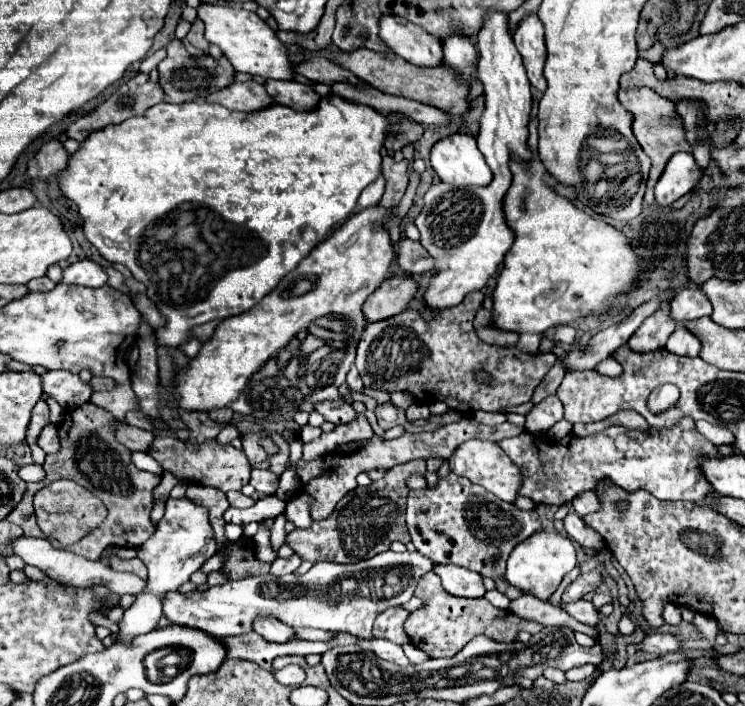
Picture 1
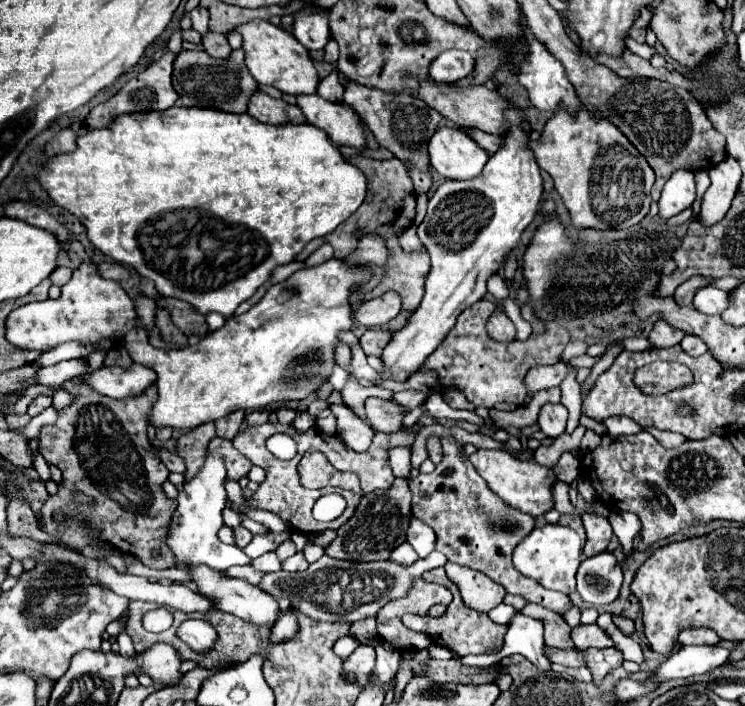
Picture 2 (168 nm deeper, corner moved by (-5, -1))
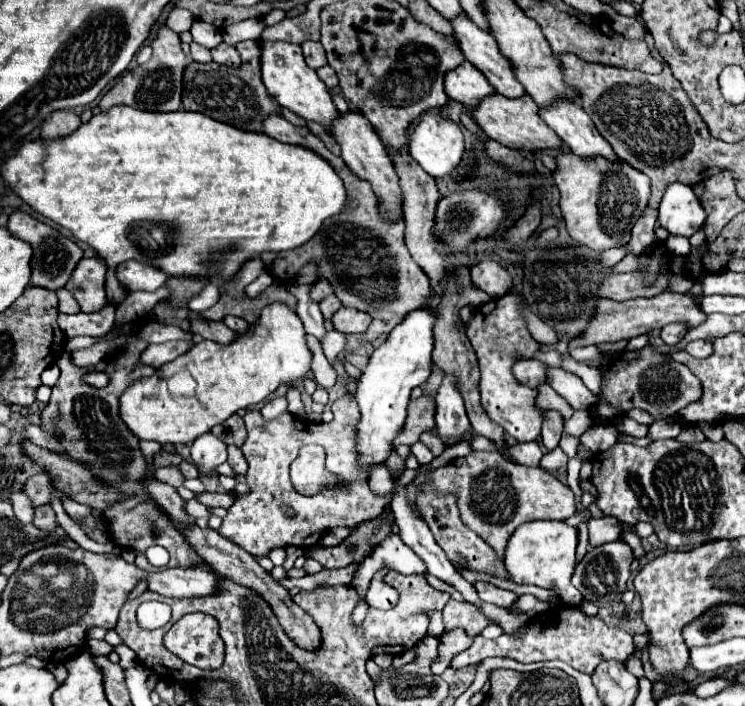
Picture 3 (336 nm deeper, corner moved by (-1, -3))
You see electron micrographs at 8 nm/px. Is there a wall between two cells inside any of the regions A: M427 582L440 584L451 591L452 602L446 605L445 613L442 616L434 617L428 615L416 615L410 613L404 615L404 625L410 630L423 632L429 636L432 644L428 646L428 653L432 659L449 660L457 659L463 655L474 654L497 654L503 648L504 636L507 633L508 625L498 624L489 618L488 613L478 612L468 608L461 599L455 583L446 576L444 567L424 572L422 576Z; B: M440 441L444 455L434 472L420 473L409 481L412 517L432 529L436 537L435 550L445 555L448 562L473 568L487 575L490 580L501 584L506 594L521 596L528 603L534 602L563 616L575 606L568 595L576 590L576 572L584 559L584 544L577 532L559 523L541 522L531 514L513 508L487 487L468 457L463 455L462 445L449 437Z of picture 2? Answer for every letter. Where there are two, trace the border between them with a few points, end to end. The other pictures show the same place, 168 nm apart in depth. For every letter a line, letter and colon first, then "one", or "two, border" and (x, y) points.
A: two, border (432, 644), (435, 643), (446, 647), (458, 656)
B: two, border (540, 521), (513, 550), (511, 563), (523, 575), (543, 587), (568, 594)

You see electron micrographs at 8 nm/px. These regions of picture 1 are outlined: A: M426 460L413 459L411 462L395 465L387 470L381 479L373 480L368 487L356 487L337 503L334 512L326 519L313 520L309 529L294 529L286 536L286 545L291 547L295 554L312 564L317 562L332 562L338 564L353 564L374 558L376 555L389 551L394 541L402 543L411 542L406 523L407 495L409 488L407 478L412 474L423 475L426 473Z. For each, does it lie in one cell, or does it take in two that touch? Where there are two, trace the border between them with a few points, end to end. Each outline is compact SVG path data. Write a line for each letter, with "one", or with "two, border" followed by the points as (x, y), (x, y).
A: one

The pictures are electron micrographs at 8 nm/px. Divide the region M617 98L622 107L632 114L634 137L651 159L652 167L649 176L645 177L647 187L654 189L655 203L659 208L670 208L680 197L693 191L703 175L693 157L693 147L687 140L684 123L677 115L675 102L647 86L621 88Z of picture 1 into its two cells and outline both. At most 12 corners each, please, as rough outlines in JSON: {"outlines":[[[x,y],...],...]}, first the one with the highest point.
{"outlines":[[[650,87],[621,88],[632,132],[651,159],[654,188],[668,160],[693,154],[675,102]],[[675,153],[656,183],[656,205],[693,191],[703,171],[693,154]]]}

